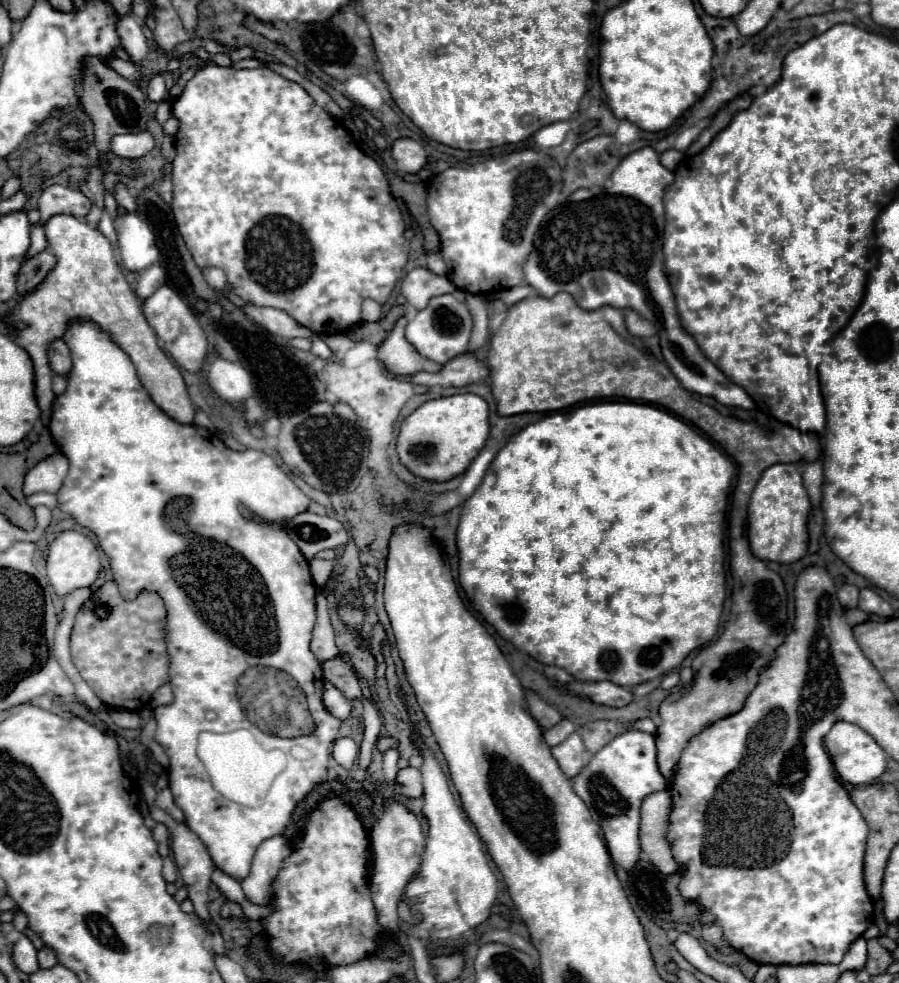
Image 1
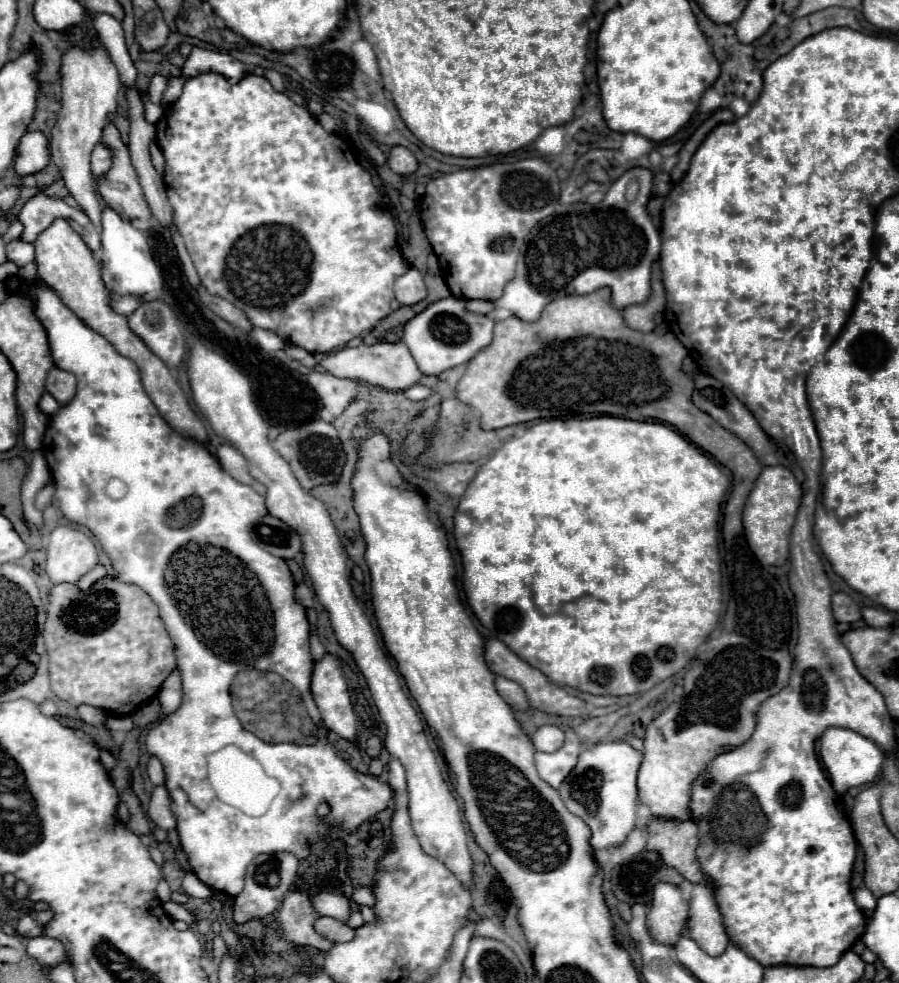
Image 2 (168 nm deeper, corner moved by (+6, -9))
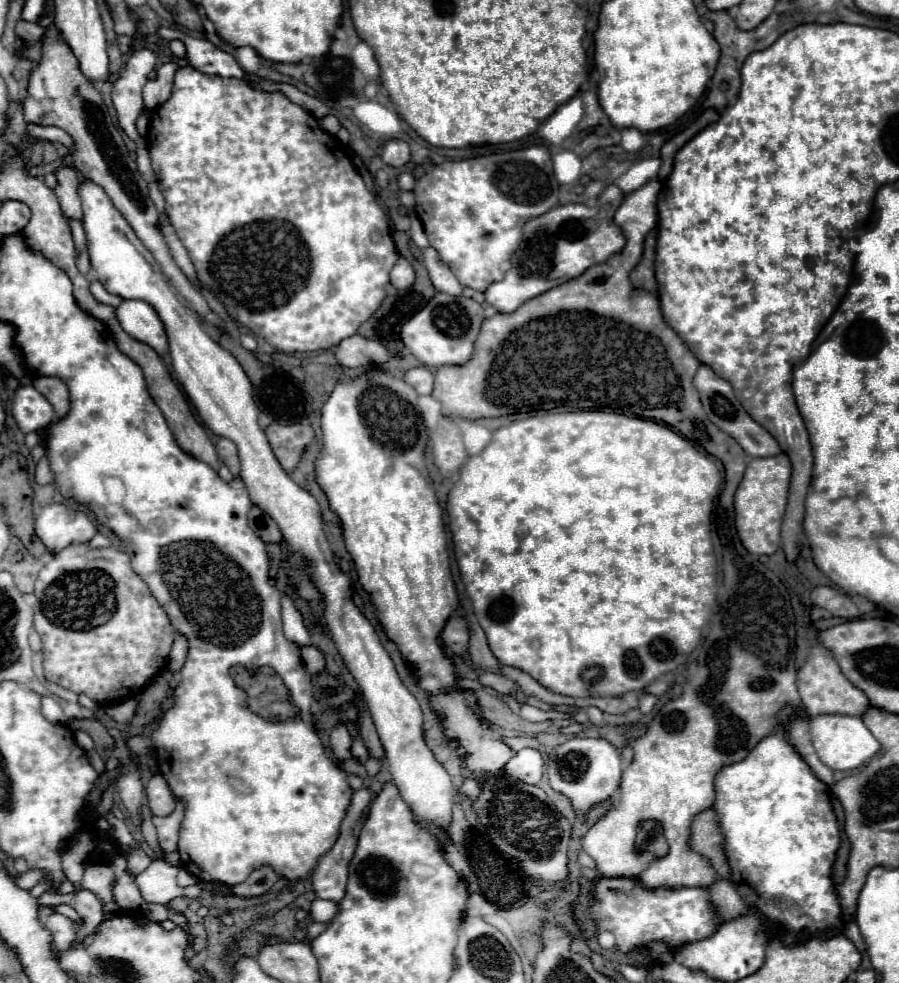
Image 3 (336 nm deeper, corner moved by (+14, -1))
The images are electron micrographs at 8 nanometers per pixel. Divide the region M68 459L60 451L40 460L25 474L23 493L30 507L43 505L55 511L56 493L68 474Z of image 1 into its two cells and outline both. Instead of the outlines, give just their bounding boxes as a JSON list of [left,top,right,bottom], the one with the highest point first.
[[23,451,68,497],[27,492,57,511]]

